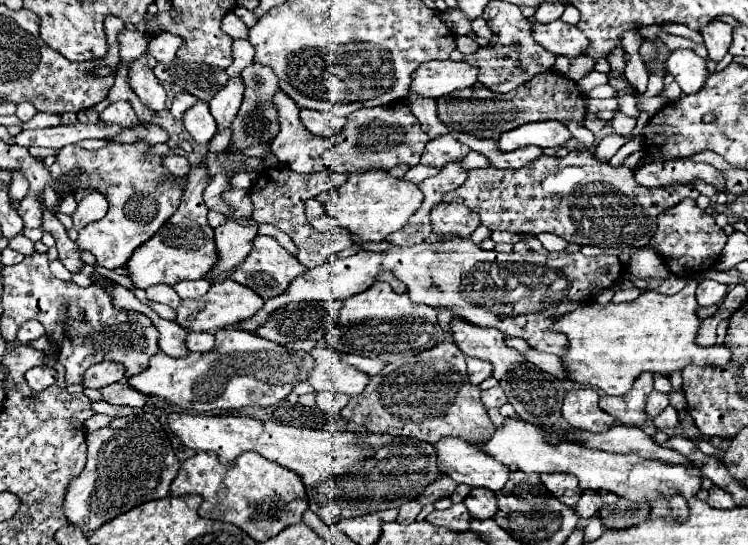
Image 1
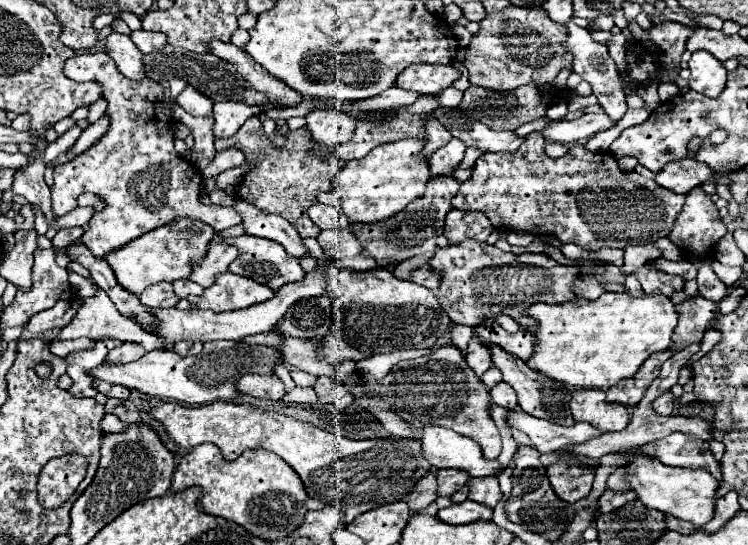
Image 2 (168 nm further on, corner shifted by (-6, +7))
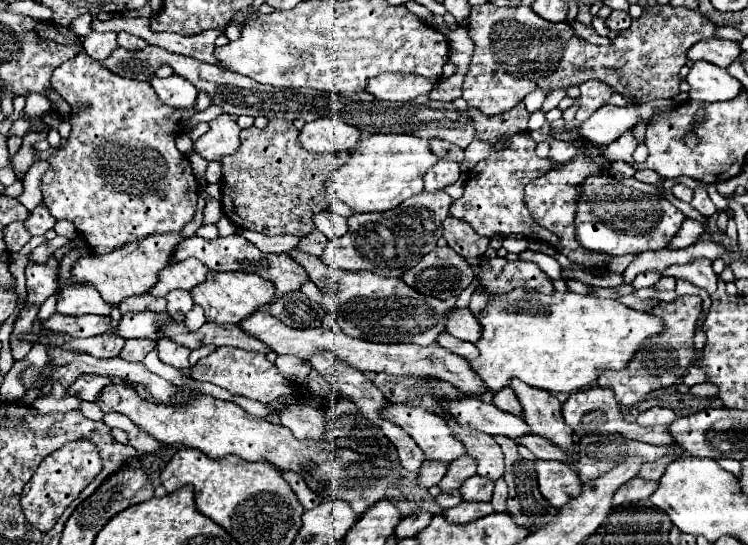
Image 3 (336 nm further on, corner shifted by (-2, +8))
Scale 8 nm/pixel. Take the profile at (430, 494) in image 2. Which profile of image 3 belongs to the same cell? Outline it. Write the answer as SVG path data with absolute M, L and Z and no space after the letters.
M426 461L426 463L422 465L422 471L418 473L420 485L426 487L426 489L438 485L440 479L446 475L448 465L450 465L450 463L442 463L442 461Z

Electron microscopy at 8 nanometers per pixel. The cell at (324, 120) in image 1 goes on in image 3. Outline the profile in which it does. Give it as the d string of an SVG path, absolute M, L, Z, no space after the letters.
M326 117L326 119L316 119L304 125L304 129L298 135L298 143L302 149L310 153L338 153L338 151L350 151L354 143L358 143L362 131Z

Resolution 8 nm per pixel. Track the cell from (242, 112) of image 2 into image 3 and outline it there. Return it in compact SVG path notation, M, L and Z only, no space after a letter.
M224 113L218 119L210 121L210 131L194 141L194 149L208 163L220 161L226 155L234 155L240 147L240 129L232 115Z

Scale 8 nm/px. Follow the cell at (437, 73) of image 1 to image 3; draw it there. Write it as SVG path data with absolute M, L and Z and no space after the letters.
M382 73L374 79L368 79L366 93L374 95L376 99L386 101L412 101L420 95L428 95L432 91L432 83L426 83L420 75L394 75Z

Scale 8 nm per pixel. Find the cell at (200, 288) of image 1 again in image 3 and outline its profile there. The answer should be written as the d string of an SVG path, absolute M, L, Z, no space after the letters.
M176 289L176 291L170 291L166 295L166 313L174 319L174 321L184 321L186 313L192 309L192 299L190 299L190 293L188 291L182 291L182 289Z

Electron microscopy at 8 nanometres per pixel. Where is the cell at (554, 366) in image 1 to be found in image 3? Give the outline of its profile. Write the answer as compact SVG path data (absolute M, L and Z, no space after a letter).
M450 309L444 319L444 331L450 333L452 337L470 343L476 343L480 335L478 321L474 319L474 313L470 309Z

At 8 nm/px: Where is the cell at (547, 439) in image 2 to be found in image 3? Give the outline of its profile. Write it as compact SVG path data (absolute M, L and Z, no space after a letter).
M470 397L448 399L446 413L452 415L458 425L486 435L504 435L516 439L518 435L530 433L522 417L500 411L498 407L484 403L480 399L470 399Z

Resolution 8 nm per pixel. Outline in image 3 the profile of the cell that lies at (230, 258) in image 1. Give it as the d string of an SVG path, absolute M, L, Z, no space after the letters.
M186 259L182 263L172 263L168 267L164 267L158 273L158 283L148 291L156 297L164 297L166 293L174 291L174 289L192 289L198 283L204 281L206 273L210 269L202 267L202 263L198 263L198 259Z

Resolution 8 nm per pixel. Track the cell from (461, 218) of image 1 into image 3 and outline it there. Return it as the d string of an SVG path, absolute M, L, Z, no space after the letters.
M448 217L444 221L444 239L458 255L466 259L482 257L490 243L490 239L482 239L480 235L476 235L476 231L468 223L462 223L454 217Z

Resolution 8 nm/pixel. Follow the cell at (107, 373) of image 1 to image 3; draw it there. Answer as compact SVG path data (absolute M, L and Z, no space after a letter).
M128 339L120 357L124 357L126 361L142 361L154 347L156 341L152 339Z

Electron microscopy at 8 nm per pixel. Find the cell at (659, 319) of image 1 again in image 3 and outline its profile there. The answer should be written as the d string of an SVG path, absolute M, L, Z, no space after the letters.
M512 289L510 293L498 295L488 301L488 305L476 315L482 325L482 335L476 341L480 355L470 361L474 371L486 381L486 385L496 393L510 385L510 379L520 379L522 383L544 389L550 393L574 393L590 387L598 375L606 369L622 369L630 357L638 351L644 339L658 335L662 331L660 317L650 313L640 313L628 309L616 299L600 299L578 293L552 293L544 295L538 291Z

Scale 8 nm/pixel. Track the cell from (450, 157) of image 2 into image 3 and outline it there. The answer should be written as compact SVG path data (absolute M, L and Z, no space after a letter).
M438 161L426 175L424 175L424 185L426 191L436 193L442 191L444 187L456 183L460 177L460 165L454 161Z

